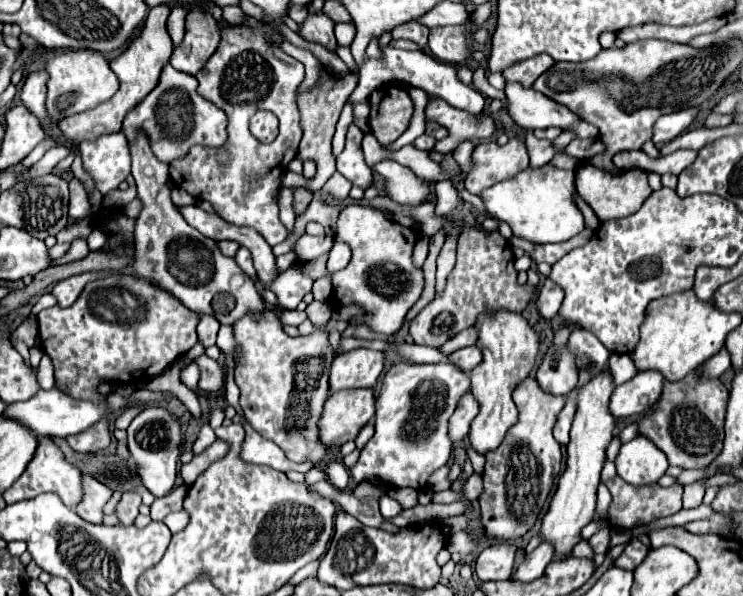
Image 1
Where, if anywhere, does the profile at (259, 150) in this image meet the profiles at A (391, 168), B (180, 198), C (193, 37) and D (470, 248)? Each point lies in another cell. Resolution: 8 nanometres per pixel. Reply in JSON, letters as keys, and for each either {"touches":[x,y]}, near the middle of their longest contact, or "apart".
{"A":"apart","B":{"touches":[187,192]},"C":{"touches":[209,57]},"D":"apart"}

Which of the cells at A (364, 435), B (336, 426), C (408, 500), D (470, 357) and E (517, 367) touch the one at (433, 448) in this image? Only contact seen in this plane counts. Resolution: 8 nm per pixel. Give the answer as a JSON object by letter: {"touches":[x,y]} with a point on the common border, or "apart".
{"A":{"touches":[372,435]},"B":{"touches":[375,403]},"C":{"touches":[403,487]},"D":{"touches":[457,368]},"E":{"touches":[470,381]}}

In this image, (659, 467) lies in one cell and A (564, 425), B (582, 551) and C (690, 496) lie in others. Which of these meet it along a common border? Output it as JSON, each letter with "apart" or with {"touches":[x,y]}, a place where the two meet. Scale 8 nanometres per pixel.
{"A":"apart","B":"apart","C":"apart"}

